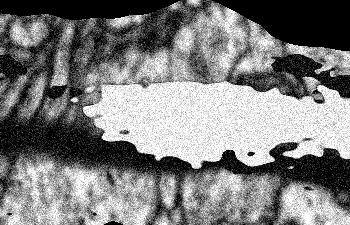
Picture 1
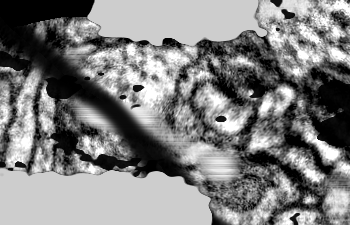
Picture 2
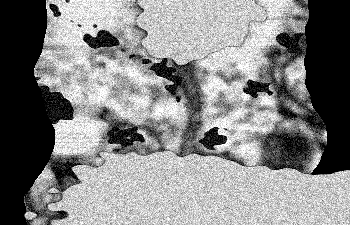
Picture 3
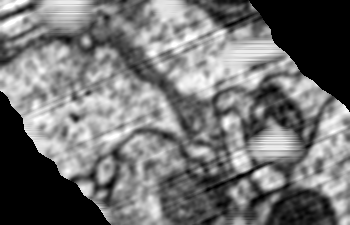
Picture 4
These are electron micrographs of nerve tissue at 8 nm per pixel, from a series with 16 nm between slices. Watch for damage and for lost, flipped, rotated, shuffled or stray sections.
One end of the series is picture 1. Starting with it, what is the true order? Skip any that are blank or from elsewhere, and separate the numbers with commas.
1, 4, 2, 3

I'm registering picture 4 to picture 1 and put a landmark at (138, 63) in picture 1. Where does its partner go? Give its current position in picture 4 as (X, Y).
(201, 23)

